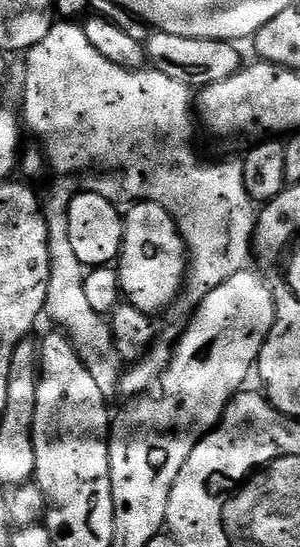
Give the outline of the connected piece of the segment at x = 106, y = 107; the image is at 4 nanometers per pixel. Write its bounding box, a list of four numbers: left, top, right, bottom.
[22,21,257,399]

